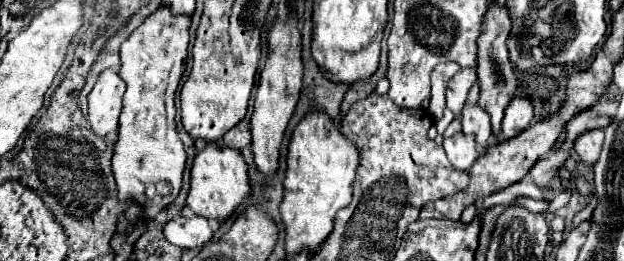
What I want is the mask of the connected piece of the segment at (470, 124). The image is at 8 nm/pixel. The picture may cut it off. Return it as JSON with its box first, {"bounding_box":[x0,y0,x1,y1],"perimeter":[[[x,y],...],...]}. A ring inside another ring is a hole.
{"bounding_box":[463,105,491,153],"perimeter":[[[465,105],[463,133],[473,133],[477,137],[477,151],[479,153],[483,153],[489,147],[491,123],[489,123],[489,115],[479,105]]]}

